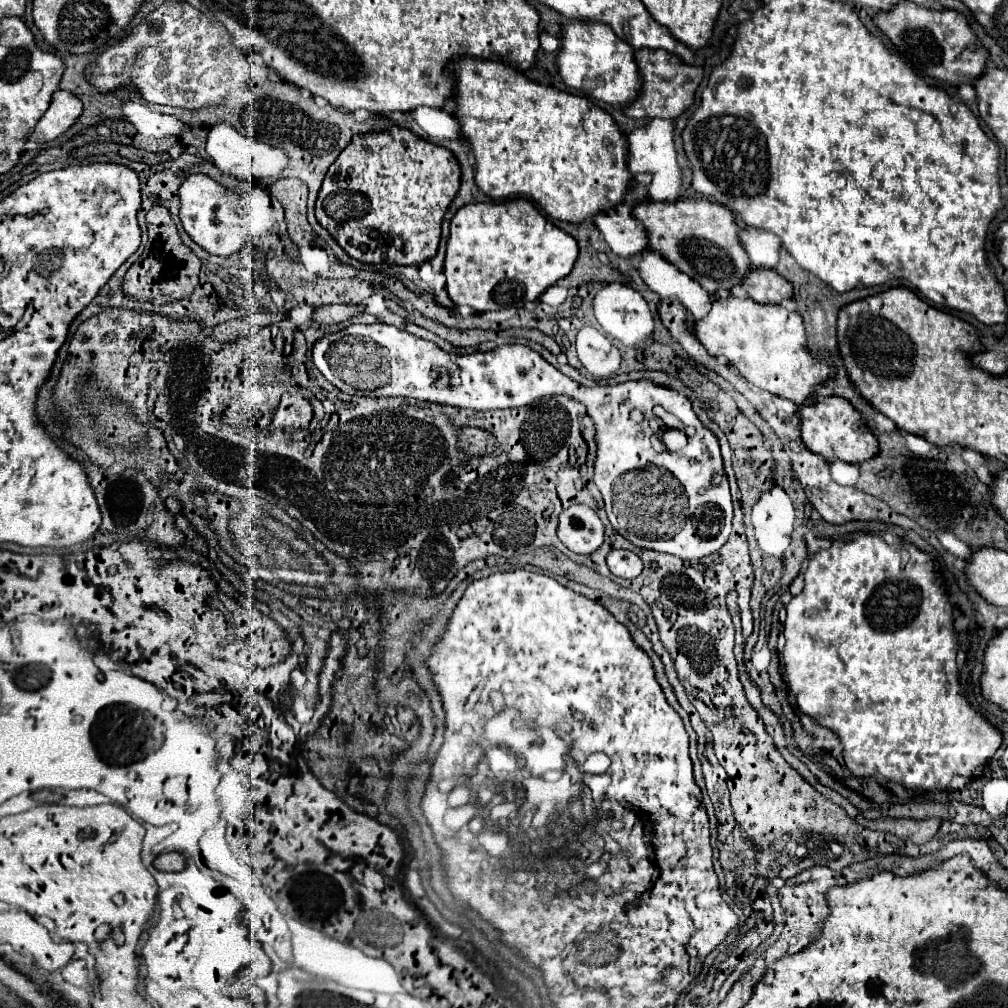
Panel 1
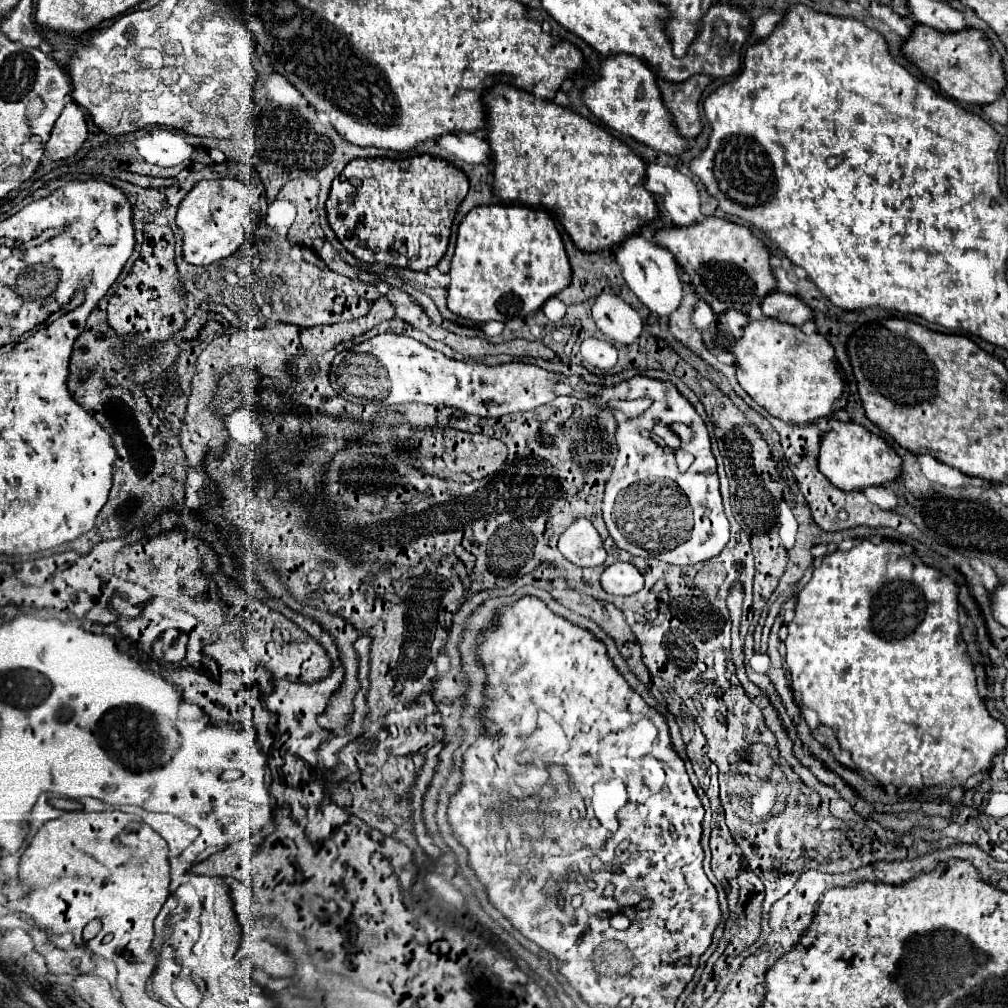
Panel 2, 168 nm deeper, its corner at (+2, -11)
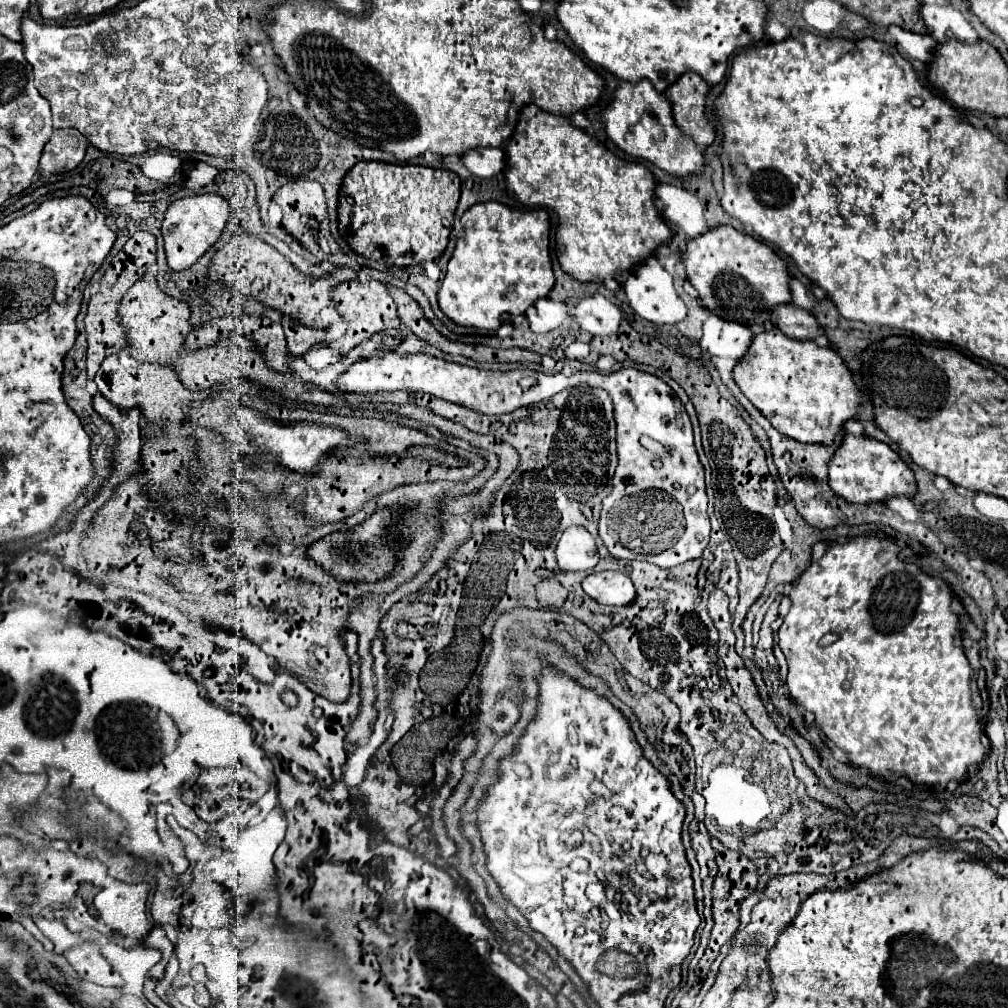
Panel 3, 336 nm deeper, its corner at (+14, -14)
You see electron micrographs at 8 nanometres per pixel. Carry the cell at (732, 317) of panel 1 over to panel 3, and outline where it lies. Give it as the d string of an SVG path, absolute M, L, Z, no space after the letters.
M778 328L766 330L752 338L752 344L738 368L732 370L734 382L742 390L742 394L764 414L764 418L784 436L794 438L798 442L820 442L828 444L838 434L840 426L846 420L856 418L856 408L860 404L860 392L852 382L848 368L842 358L830 346L818 346L812 340L792 340L784 336Z

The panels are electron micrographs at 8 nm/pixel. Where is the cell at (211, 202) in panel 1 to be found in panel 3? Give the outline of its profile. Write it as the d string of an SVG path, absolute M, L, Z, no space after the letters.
M192 194L172 202L164 214L162 222L162 236L166 248L166 260L172 270L186 270L196 260L208 252L210 246L222 236L226 222L230 218L230 204L220 194Z

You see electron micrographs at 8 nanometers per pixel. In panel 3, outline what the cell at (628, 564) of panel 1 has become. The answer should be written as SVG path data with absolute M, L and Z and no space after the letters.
M592 572L582 580L584 592L600 604L622 606L634 600L636 590L628 574L624 572Z

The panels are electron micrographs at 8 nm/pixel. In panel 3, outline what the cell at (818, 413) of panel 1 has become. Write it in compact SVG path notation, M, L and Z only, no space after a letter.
M844 436L828 462L828 486L846 502L882 502L890 496L914 496L916 482L912 470L888 444L866 436Z

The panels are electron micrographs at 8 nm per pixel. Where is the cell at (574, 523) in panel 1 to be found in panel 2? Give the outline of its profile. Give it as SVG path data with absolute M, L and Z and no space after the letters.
M576 519L558 541L560 553L578 567L598 567L606 561L606 549L588 519Z

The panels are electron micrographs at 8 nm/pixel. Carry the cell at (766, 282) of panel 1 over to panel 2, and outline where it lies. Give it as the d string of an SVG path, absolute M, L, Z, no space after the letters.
M774 291L772 295L768 295L762 301L762 311L772 319L778 319L778 321L784 321L796 327L802 327L806 321L814 317L810 307L806 307L802 299L794 295L786 295L782 291Z

